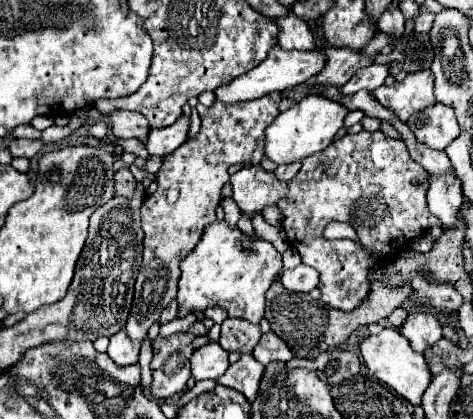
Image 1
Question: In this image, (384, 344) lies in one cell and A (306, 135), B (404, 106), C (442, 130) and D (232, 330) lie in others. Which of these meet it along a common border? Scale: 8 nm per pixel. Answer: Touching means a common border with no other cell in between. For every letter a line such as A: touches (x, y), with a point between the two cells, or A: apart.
A: apart
B: apart
C: apart
D: apart

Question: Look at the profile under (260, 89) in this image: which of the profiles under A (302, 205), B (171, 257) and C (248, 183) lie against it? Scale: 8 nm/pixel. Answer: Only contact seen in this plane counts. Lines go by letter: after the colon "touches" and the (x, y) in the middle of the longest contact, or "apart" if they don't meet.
A: apart
B: touches (248, 101)
C: apart

